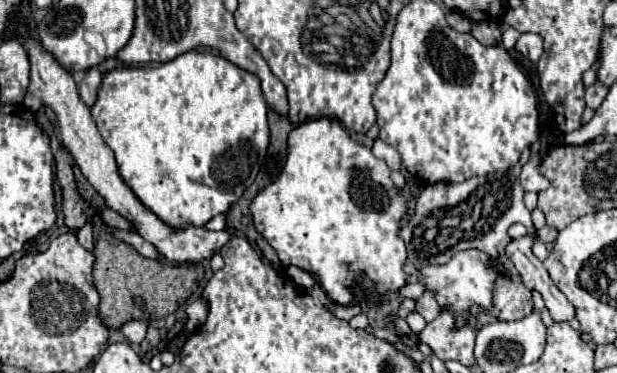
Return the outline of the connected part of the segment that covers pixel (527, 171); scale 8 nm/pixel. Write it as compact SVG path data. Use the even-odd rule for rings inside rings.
M532 153L532 157L522 167L520 183L524 191L544 191L550 187L550 181L546 181L546 177L542 177L540 173L540 163L542 163L542 153Z

